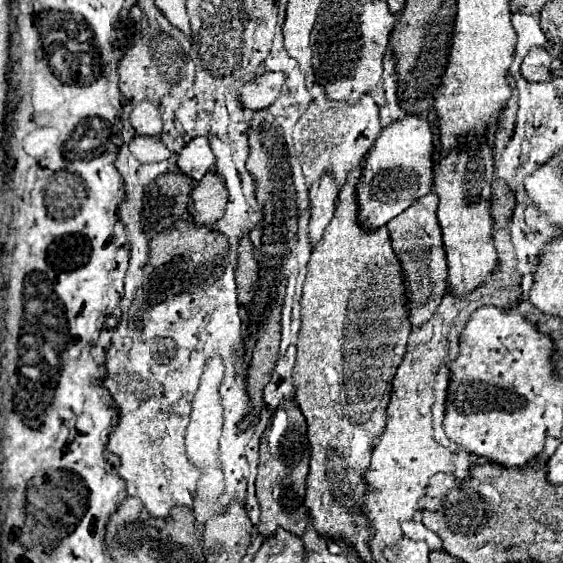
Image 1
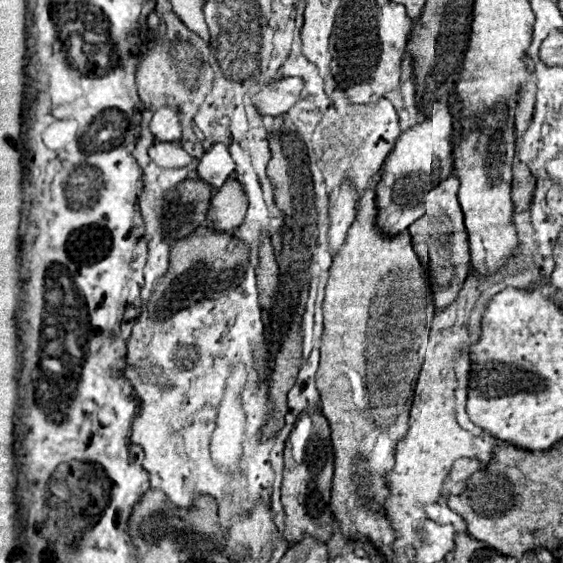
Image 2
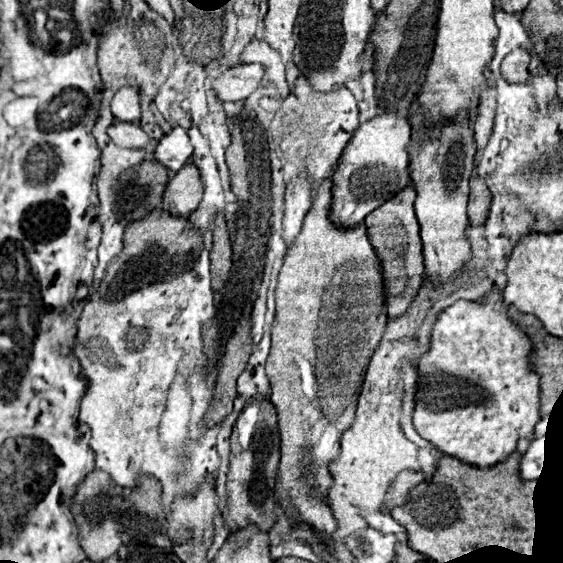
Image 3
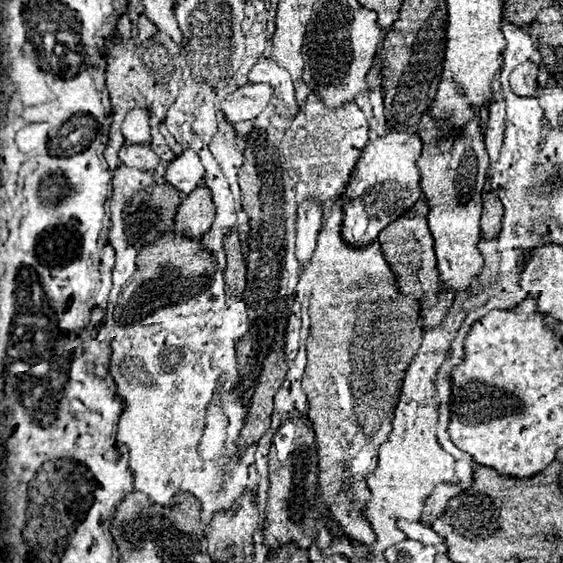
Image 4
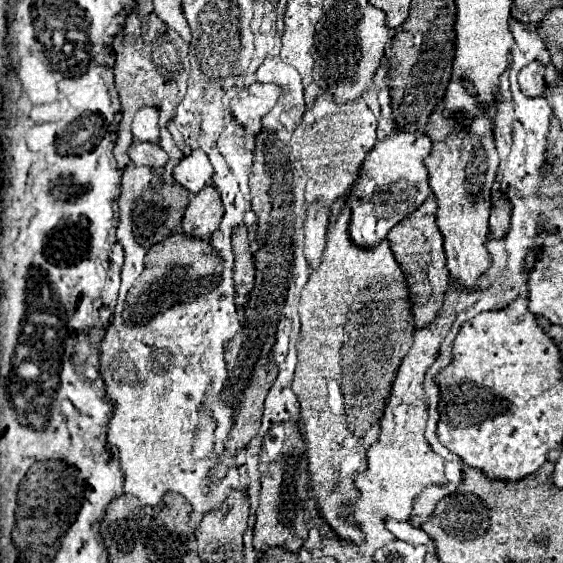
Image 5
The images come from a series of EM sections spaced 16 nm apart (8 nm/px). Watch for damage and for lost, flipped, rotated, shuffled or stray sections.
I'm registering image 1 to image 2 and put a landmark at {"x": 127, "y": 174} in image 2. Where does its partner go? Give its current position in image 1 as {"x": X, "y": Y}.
{"x": 108, "y": 183}

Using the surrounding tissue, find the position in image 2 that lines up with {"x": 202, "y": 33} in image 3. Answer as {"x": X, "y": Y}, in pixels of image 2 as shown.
{"x": 238, "y": 49}

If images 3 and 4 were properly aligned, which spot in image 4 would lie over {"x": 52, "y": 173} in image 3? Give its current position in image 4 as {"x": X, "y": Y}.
{"x": 65, "y": 197}

